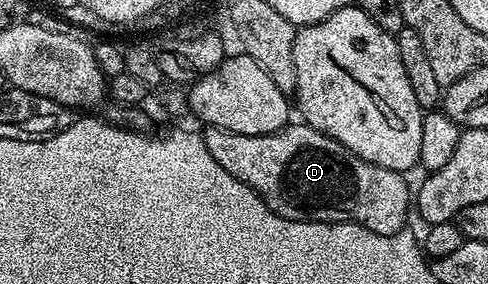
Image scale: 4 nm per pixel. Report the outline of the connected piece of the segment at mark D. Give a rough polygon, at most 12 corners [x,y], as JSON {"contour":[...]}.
{"contour":[[304,124],[212,129],[215,160],[287,220],[395,235],[400,171]]}

